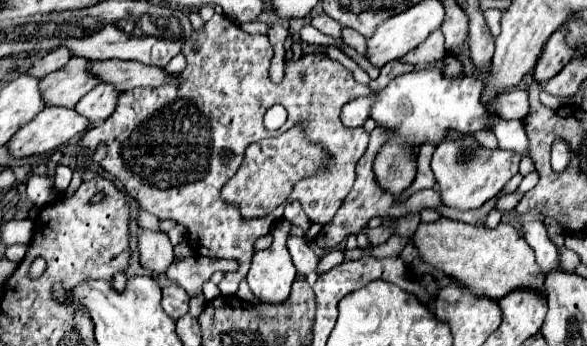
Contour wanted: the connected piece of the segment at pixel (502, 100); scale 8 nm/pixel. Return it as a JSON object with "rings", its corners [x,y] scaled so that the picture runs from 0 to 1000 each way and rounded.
{"rings":[[[874,257],[847,280],[847,327],[853,344],[894,344],[901,327],[901,263]]]}

